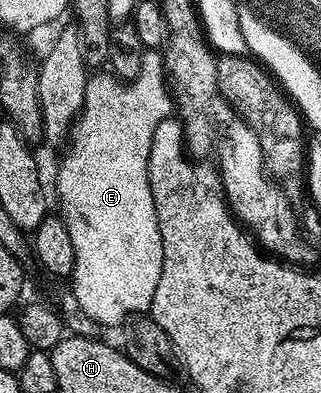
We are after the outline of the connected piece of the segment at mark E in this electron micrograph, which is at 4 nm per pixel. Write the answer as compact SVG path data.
M145 51L139 75L133 81L119 81L106 74L87 81L82 112L68 139L70 151L58 166L60 217L66 222L74 249L72 291L81 313L99 322L102 328L125 323L131 316L149 311L156 280L160 280L162 241L152 188L148 184L148 152L152 148L156 124L172 114L172 94L164 77L164 58L159 51Z

